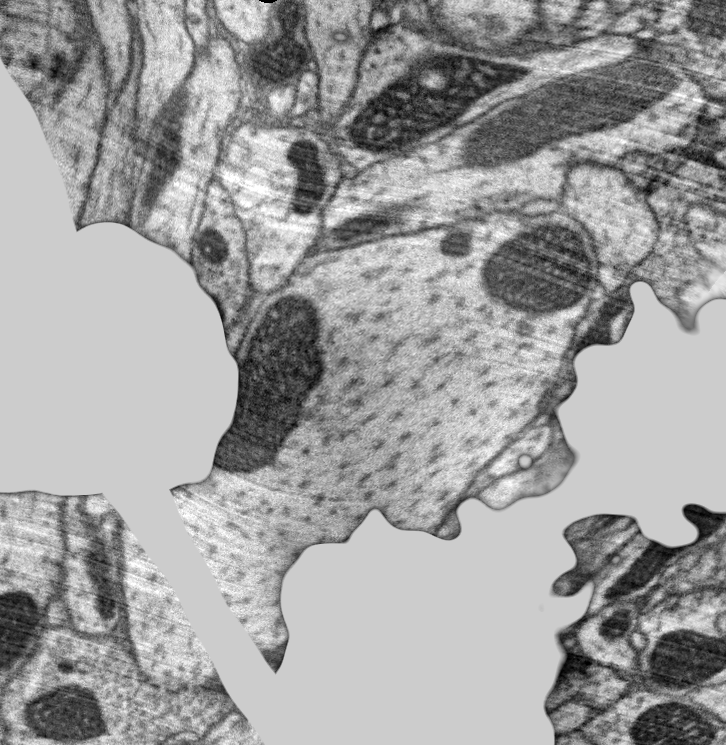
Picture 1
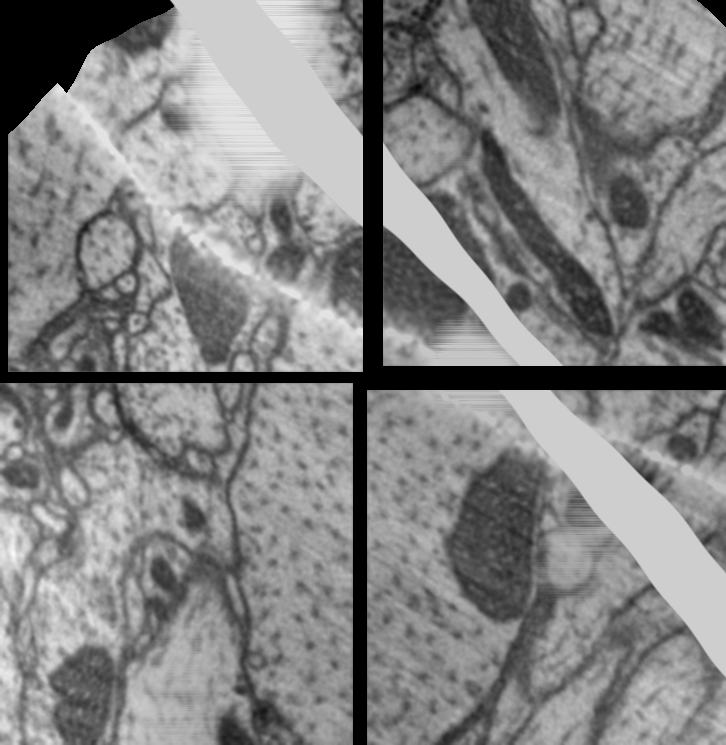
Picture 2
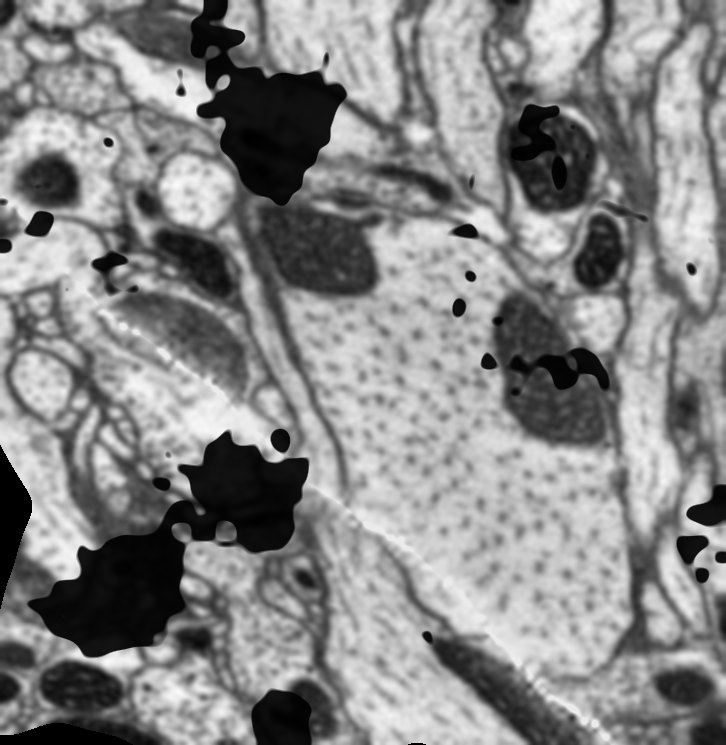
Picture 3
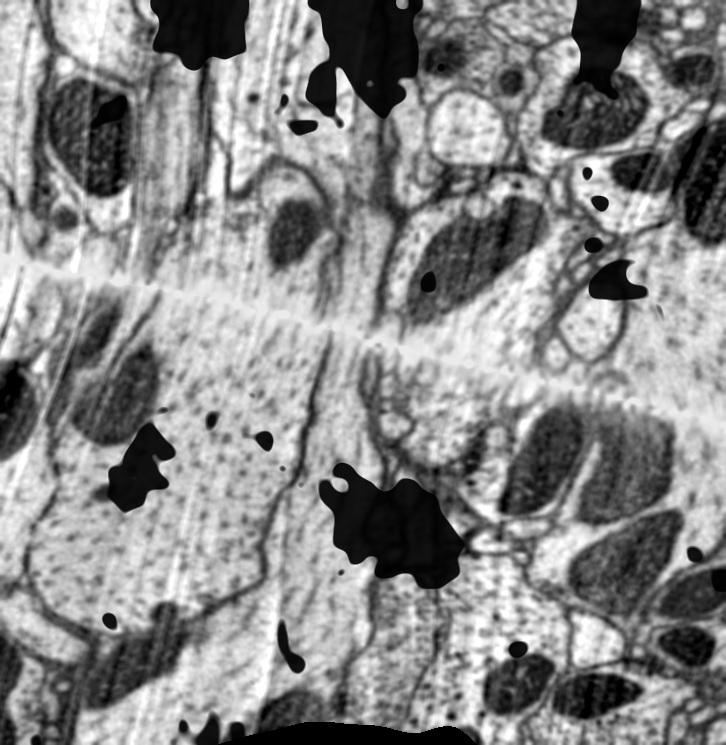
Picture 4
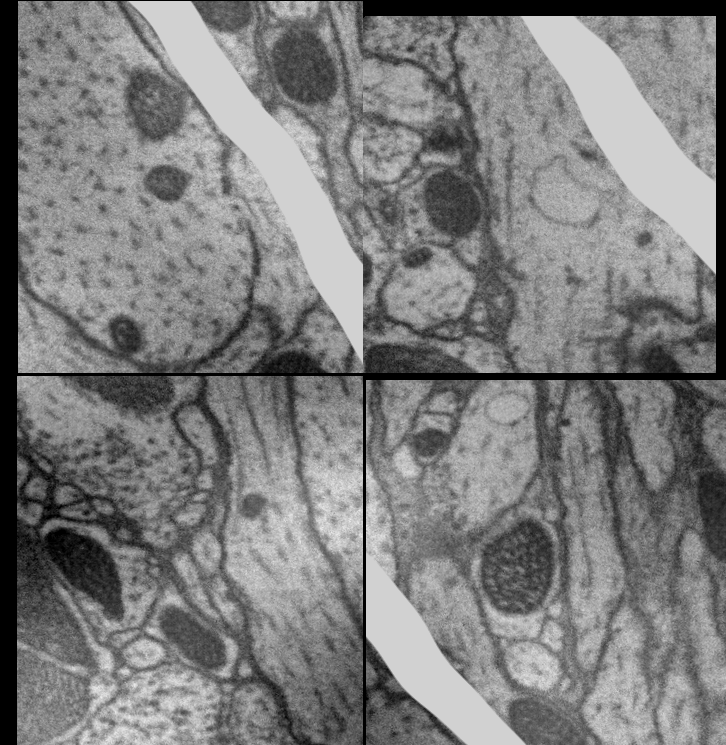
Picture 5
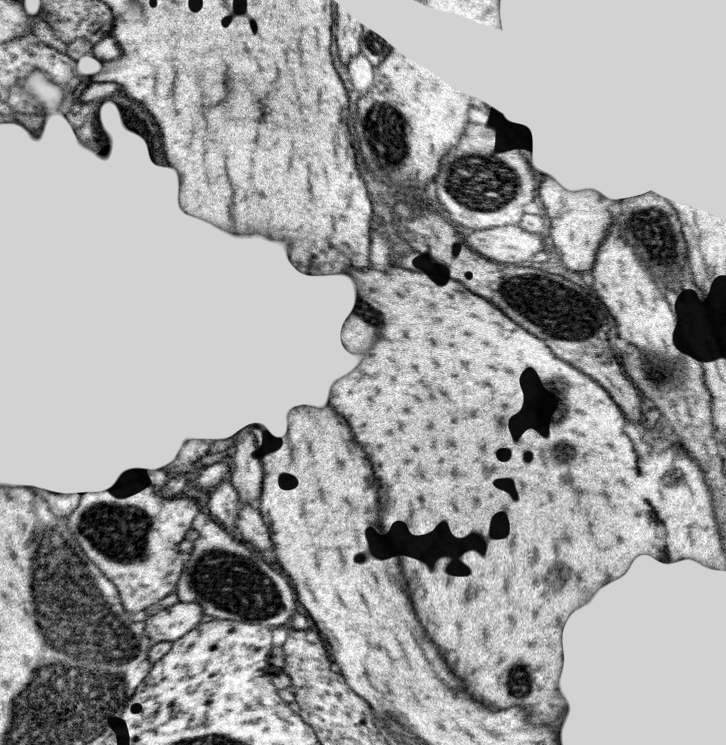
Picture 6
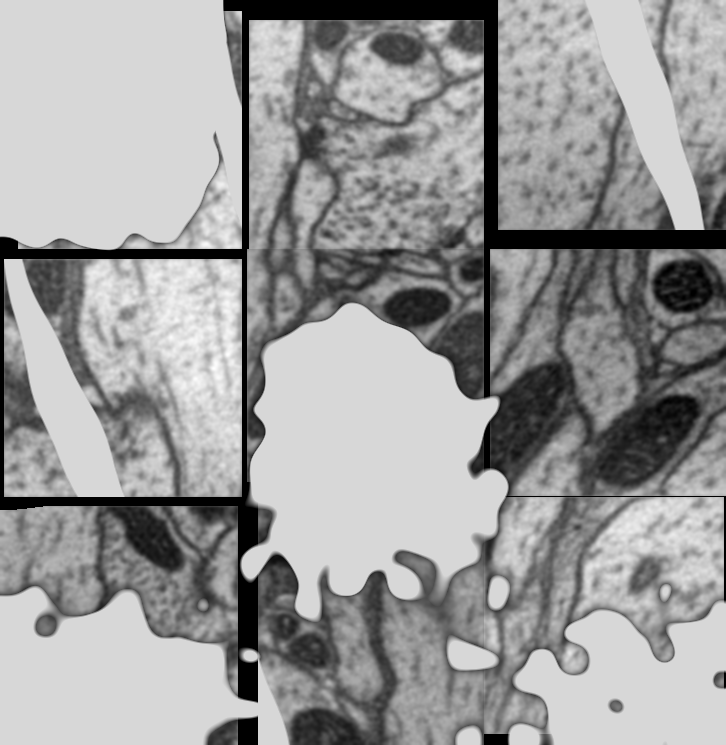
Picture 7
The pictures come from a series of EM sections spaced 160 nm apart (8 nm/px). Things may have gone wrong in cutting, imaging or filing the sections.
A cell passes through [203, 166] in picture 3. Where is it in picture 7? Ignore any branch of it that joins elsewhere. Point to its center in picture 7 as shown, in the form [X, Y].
[385, 74]

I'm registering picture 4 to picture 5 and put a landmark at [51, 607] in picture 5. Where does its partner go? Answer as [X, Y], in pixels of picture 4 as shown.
[597, 489]

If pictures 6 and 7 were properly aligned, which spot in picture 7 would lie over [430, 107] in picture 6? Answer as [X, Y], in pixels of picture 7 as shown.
[214, 216]

